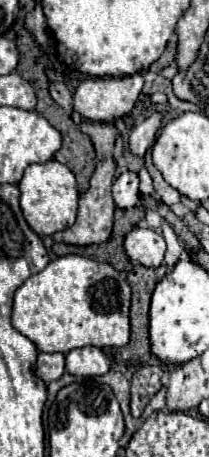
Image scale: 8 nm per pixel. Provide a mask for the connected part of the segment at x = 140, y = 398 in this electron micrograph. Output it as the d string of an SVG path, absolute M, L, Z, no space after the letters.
M148 364L142 366L134 376L132 376L132 416L140 418L142 410L146 408L148 400L162 388L162 376L164 370L158 364Z

